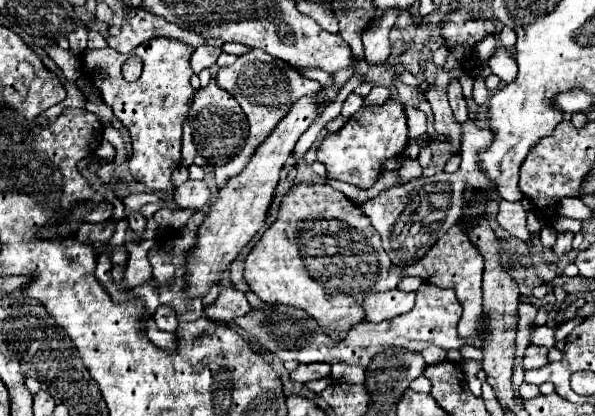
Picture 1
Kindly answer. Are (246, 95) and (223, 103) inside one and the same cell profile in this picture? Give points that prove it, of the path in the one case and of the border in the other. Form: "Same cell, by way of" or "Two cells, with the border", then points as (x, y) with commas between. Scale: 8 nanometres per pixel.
Two cells, with the border (235, 157), (246, 145), (249, 136), (248, 119), (238, 101), (227, 90), (220, 88), (220, 85), (217, 83), (217, 76)

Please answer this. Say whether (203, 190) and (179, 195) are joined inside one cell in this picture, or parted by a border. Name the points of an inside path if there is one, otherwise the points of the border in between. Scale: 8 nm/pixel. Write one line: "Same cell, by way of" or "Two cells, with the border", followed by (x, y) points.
Same cell, by way of (188, 199)

